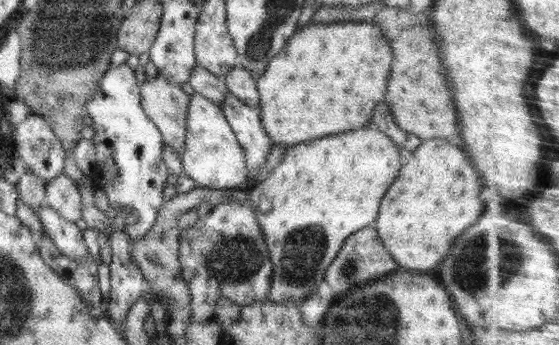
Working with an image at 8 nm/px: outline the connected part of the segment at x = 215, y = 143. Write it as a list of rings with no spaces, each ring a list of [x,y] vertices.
[[[196,92],[190,96],[185,150],[180,158],[184,166],[183,174],[192,179],[197,187],[213,190],[239,189],[247,183],[245,152],[238,143],[234,129],[218,105]]]

